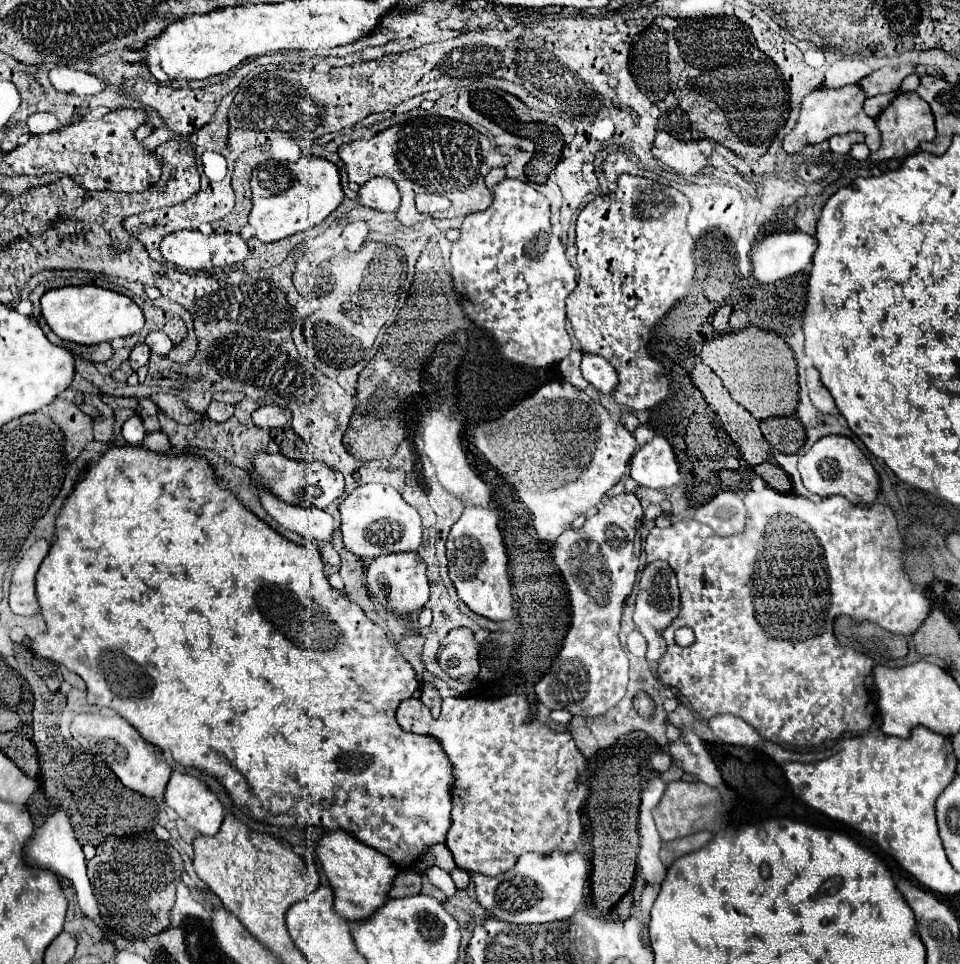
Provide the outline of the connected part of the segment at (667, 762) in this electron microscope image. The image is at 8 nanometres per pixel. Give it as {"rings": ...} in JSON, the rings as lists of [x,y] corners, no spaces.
{"rings":[[[652,752],[650,754],[650,766],[656,772],[666,772],[672,766],[672,758],[666,752]]]}

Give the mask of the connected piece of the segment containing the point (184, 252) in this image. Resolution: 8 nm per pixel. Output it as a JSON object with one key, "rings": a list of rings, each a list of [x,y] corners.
{"rings":[[[178,230],[172,232],[168,236],[164,236],[162,240],[162,256],[168,262],[174,262],[180,268],[186,270],[214,270],[218,266],[226,266],[226,264],[234,264],[234,262],[244,262],[248,258],[248,246],[242,240],[240,234],[234,232],[212,232],[212,234],[202,234],[198,230]]]}

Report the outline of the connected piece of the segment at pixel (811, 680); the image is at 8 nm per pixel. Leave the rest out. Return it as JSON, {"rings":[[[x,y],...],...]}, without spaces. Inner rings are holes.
{"rings":[[[754,478],[750,486],[746,486],[744,494],[744,504],[748,508],[748,520],[746,520],[746,528],[742,534],[734,534],[740,538],[730,538],[730,542],[726,542],[726,538],[716,536],[708,526],[696,522],[696,520],[678,520],[674,524],[670,524],[668,528],[652,528],[646,544],[644,544],[644,552],[646,552],[646,564],[656,562],[656,560],[664,560],[670,564],[670,568],[674,570],[676,578],[678,578],[678,588],[680,588],[680,616],[674,620],[674,624],[670,624],[664,630],[664,640],[666,640],[666,654],[658,660],[658,674],[660,680],[666,686],[676,688],[682,696],[686,696],[692,704],[692,708],[704,718],[710,720],[714,716],[720,714],[734,714],[742,720],[746,720],[748,724],[752,724],[766,740],[776,742],[776,744],[792,744],[792,746],[818,746],[826,740],[836,740],[843,732],[863,732],[872,724],[874,720],[874,712],[876,712],[876,704],[878,704],[878,690],[874,686],[874,678],[872,678],[872,668],[874,661],[867,655],[855,651],[848,646],[836,644],[836,636],[834,636],[834,620],[842,614],[850,614],[850,617],[859,622],[870,621],[880,625],[882,628],[892,632],[910,636],[914,634],[920,624],[926,620],[928,612],[930,612],[930,600],[926,596],[926,592],[918,592],[916,586],[912,582],[906,580],[904,574],[904,564],[902,564],[902,556],[900,556],[900,548],[902,548],[902,540],[896,528],[896,518],[894,512],[890,510],[888,504],[872,504],[872,506],[854,506],[848,500],[844,500],[842,496],[832,496],[832,498],[824,498],[820,502],[812,502],[804,496],[796,496],[796,494],[780,494],[774,488],[770,488],[762,478]],[[682,626],[688,626],[694,630],[694,644],[682,648],[676,644],[674,640],[674,632]]]}

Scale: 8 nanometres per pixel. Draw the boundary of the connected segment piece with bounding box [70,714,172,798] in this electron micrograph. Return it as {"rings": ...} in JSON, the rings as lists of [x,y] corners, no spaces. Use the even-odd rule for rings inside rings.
{"rings":[[[78,714],[70,726],[74,742],[84,746],[88,752],[100,756],[106,760],[110,770],[120,778],[120,782],[148,798],[158,798],[164,794],[164,788],[168,784],[168,778],[172,774],[170,764],[166,764],[162,758],[158,758],[158,750],[154,744],[146,742],[132,724],[122,720],[118,714]]]}

